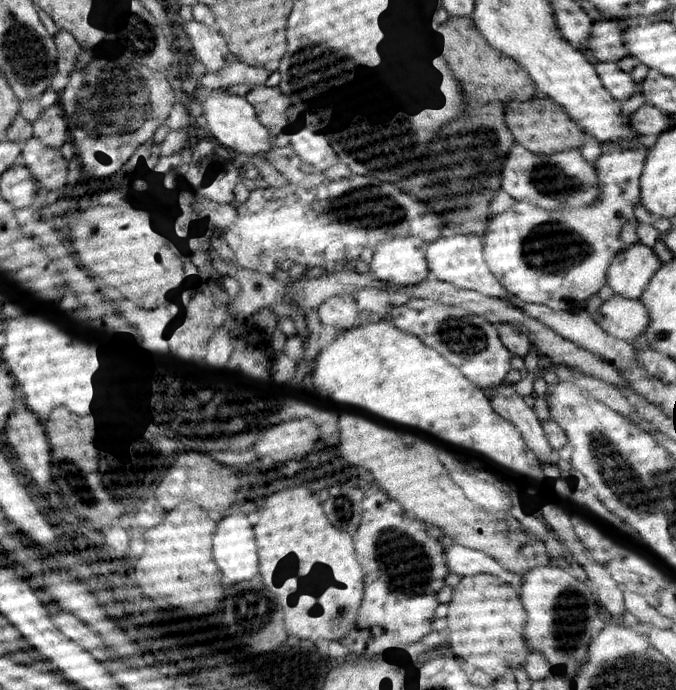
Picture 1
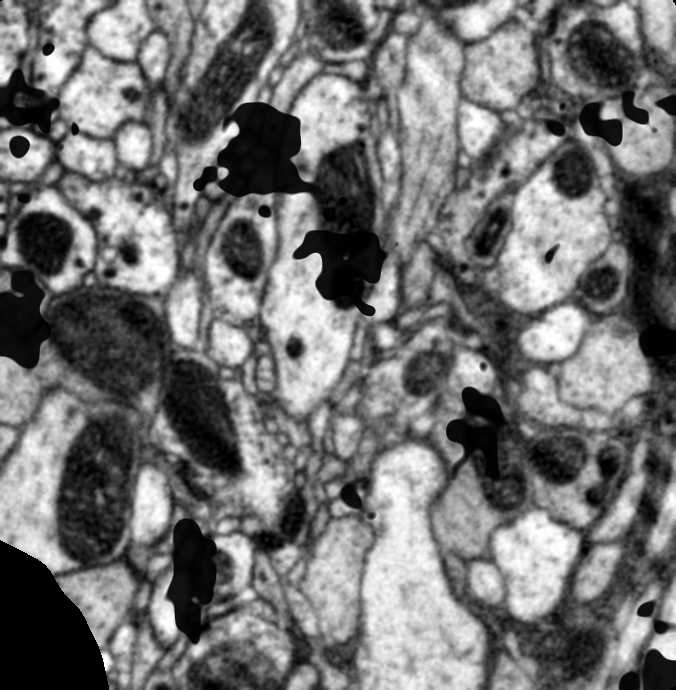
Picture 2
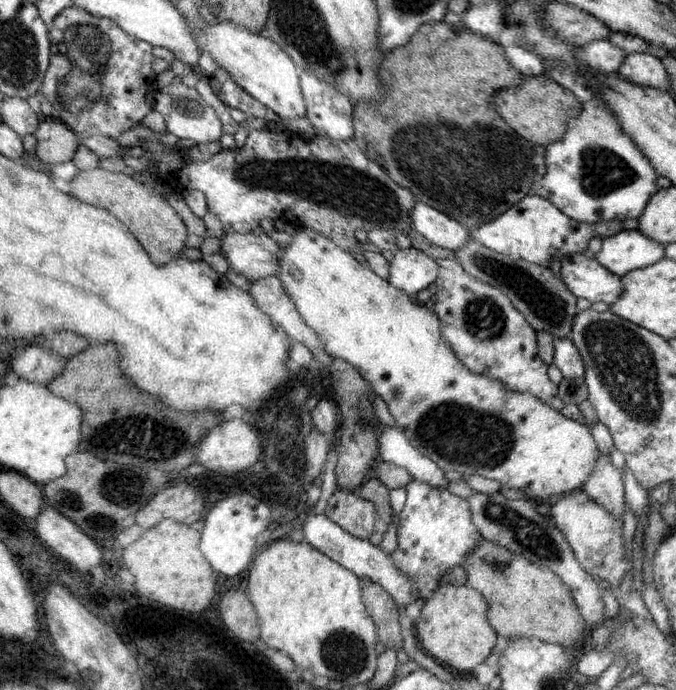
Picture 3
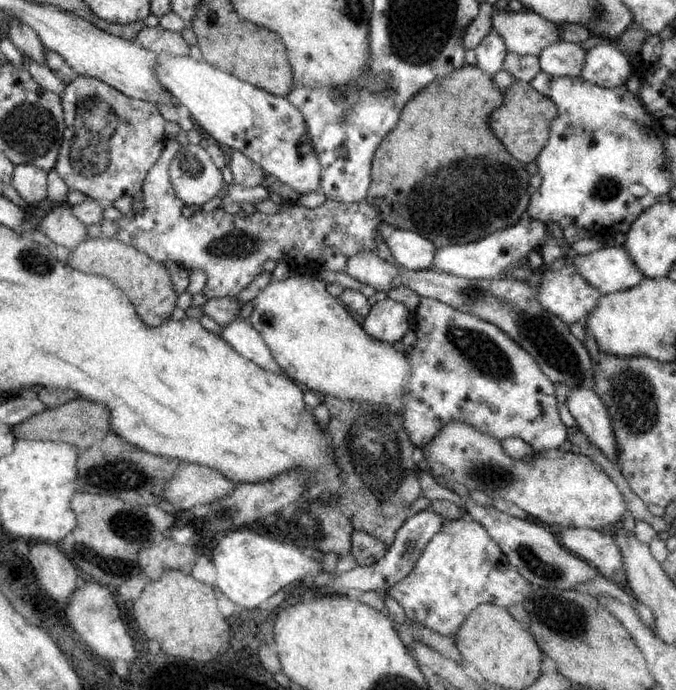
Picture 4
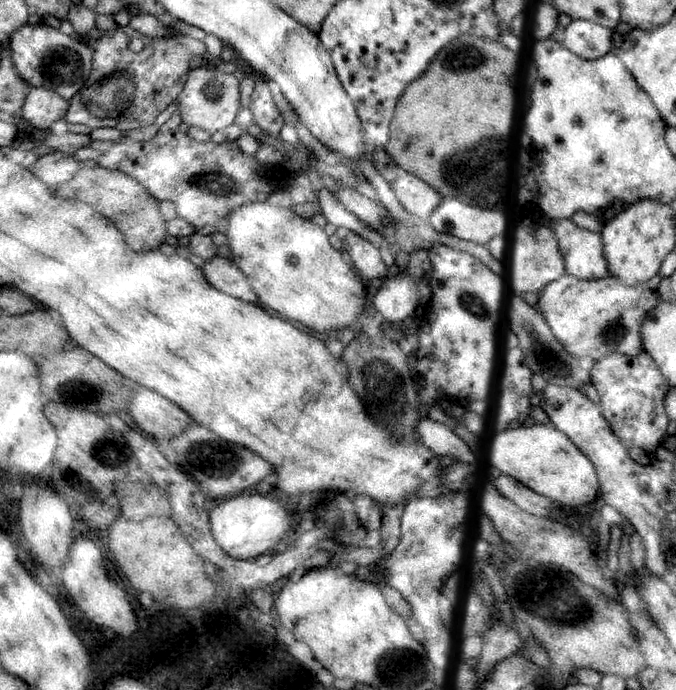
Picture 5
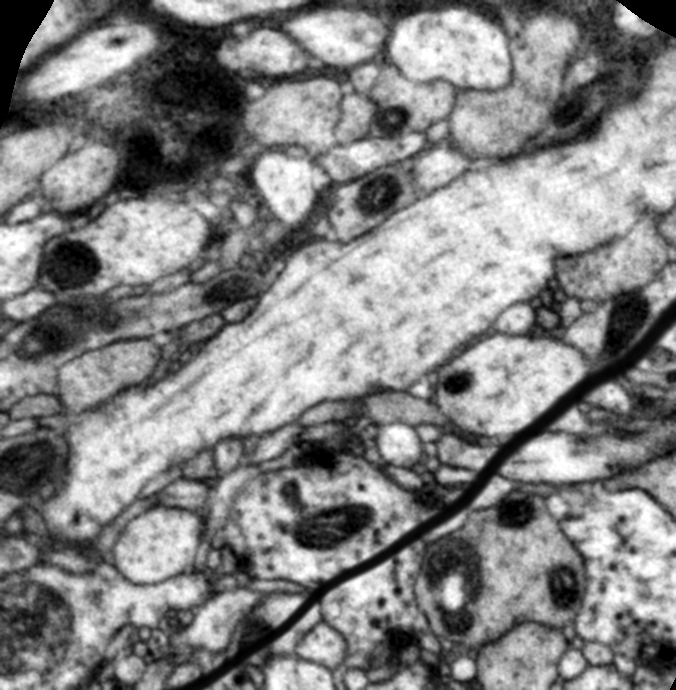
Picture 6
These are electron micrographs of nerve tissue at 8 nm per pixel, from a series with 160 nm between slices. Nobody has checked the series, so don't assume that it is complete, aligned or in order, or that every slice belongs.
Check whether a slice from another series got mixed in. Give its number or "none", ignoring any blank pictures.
none

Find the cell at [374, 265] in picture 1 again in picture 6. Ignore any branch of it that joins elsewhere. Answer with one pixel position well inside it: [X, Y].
[400, 446]

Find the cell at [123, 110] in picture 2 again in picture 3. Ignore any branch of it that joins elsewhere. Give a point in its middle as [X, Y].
[659, 297]

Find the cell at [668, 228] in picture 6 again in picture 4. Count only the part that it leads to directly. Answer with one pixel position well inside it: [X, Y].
[60, 226]

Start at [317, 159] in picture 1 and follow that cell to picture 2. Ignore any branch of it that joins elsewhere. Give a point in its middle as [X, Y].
[152, 504]

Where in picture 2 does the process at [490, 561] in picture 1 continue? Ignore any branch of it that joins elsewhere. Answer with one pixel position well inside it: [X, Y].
[478, 127]

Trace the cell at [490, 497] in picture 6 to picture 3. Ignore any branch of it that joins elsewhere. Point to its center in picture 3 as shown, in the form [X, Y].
[434, 226]

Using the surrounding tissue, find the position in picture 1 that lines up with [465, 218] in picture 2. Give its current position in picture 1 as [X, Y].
[367, 508]

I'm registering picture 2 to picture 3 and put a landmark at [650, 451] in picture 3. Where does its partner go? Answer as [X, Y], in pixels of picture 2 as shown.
[270, 26]

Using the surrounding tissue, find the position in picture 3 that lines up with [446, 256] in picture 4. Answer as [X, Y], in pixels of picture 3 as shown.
[461, 226]

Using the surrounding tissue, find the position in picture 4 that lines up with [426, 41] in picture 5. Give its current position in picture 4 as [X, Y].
[397, 87]

